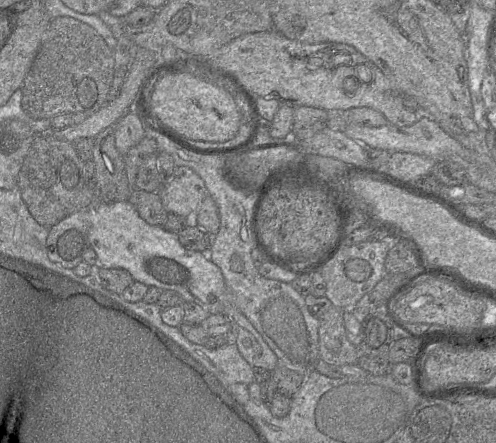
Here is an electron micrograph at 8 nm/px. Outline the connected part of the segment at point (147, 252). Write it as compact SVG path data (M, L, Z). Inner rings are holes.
M129 201L112 203L94 202L89 210L89 245L95 251L98 266L103 268L122 268L127 270L134 281L147 287L154 286L161 290L177 292L186 303L203 305L210 314L223 313L227 300L232 301L223 274L206 253L185 248L178 239L178 234L167 231L163 226L148 224Z

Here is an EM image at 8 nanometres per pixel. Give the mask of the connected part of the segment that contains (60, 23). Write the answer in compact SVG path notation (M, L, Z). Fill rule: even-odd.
M70 17L52 18L42 35L39 51L21 88L21 106L31 119L50 119L62 113L91 115L106 102L114 78L114 52L90 26Z

